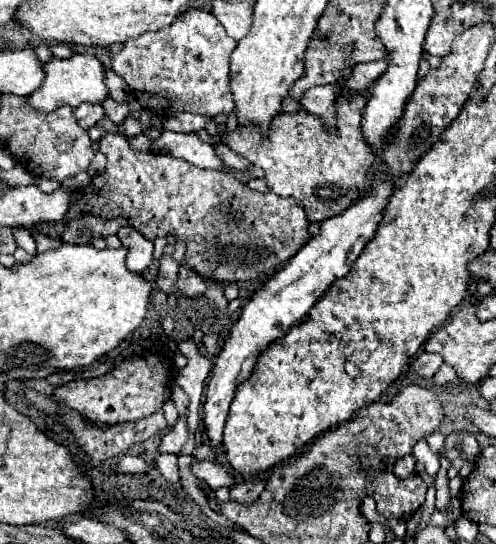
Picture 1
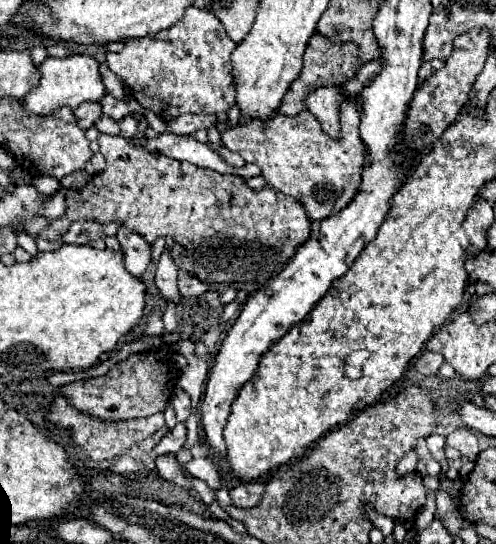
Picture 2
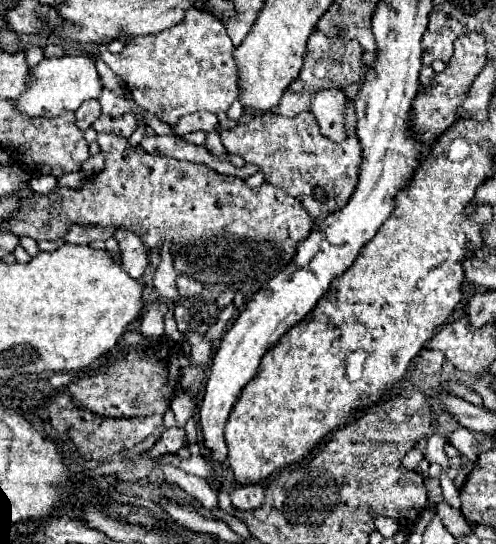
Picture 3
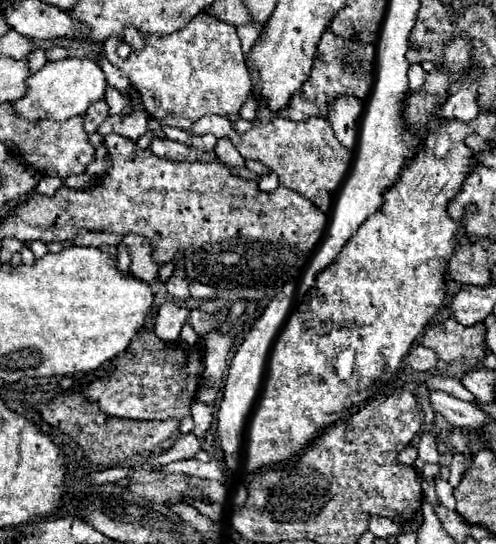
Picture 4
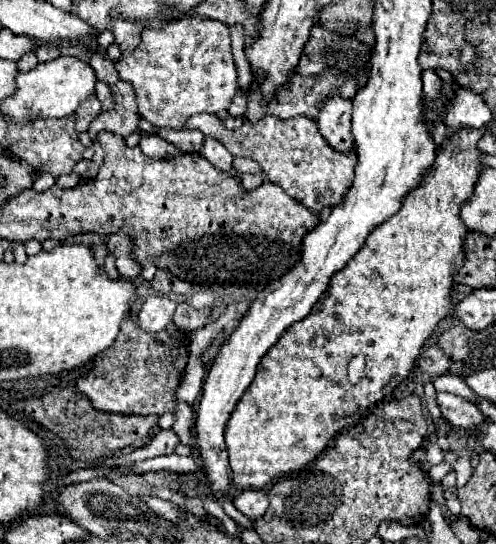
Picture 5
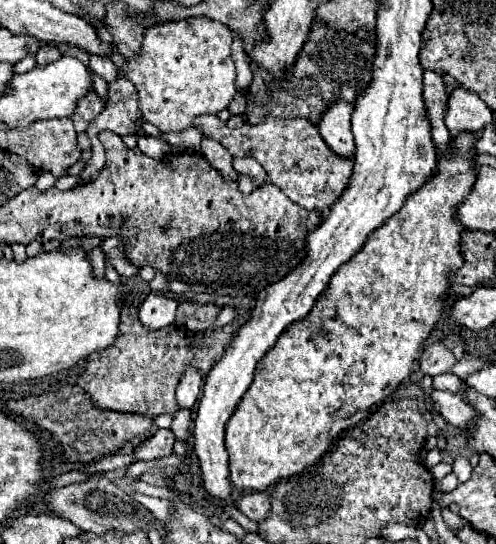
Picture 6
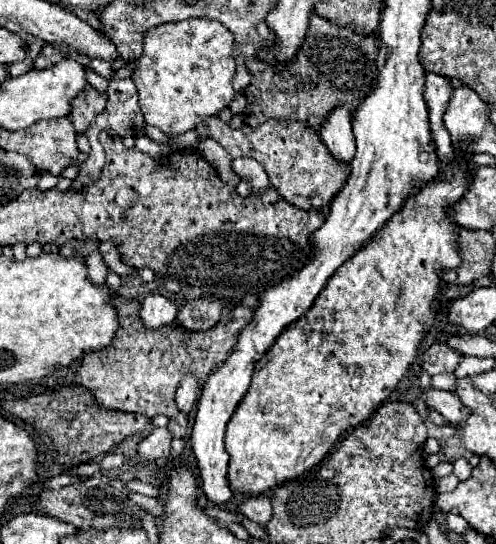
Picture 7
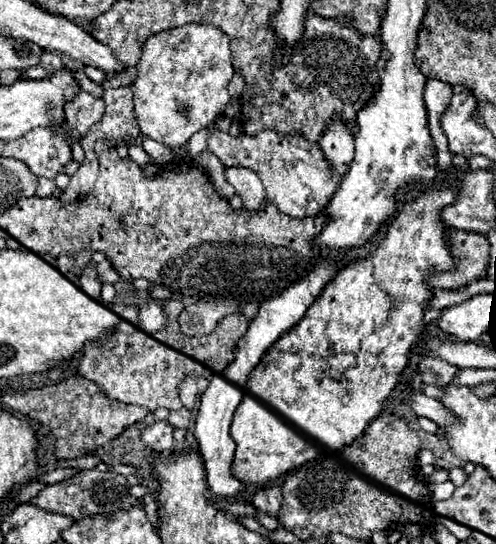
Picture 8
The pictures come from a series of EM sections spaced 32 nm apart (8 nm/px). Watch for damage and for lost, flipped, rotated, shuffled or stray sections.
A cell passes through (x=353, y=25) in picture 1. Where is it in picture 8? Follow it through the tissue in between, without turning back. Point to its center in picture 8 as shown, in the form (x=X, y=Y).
(x=364, y=3)

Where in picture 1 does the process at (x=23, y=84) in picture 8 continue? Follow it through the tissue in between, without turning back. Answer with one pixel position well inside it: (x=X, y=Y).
(x=75, y=81)

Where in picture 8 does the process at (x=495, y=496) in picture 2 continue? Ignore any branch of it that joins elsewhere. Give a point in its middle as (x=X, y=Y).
(x=484, y=511)

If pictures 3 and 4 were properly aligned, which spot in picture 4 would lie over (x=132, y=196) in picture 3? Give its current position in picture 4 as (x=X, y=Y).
(x=143, y=199)

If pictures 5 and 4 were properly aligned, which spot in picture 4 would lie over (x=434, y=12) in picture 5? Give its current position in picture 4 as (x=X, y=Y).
(x=422, y=9)

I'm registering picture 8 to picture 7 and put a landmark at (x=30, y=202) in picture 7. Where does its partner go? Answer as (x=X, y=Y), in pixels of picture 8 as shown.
(x=26, y=209)

